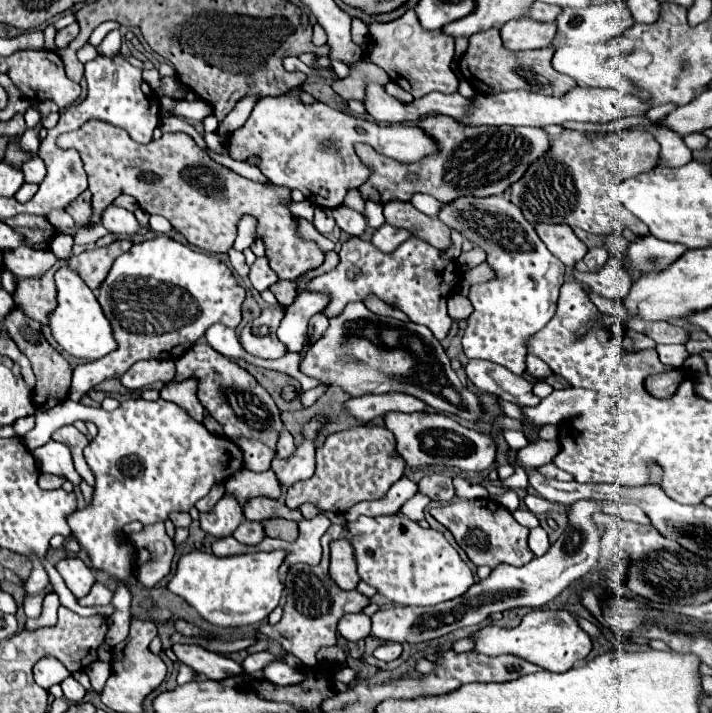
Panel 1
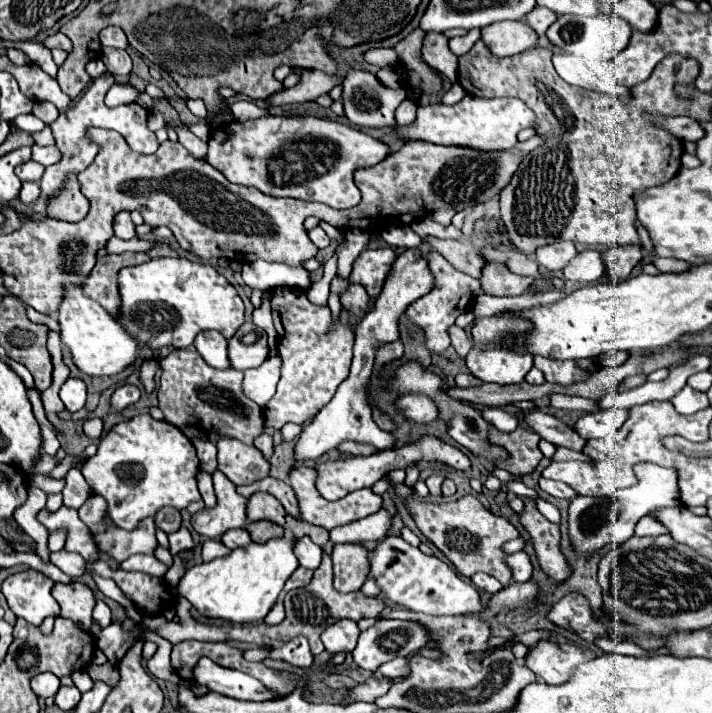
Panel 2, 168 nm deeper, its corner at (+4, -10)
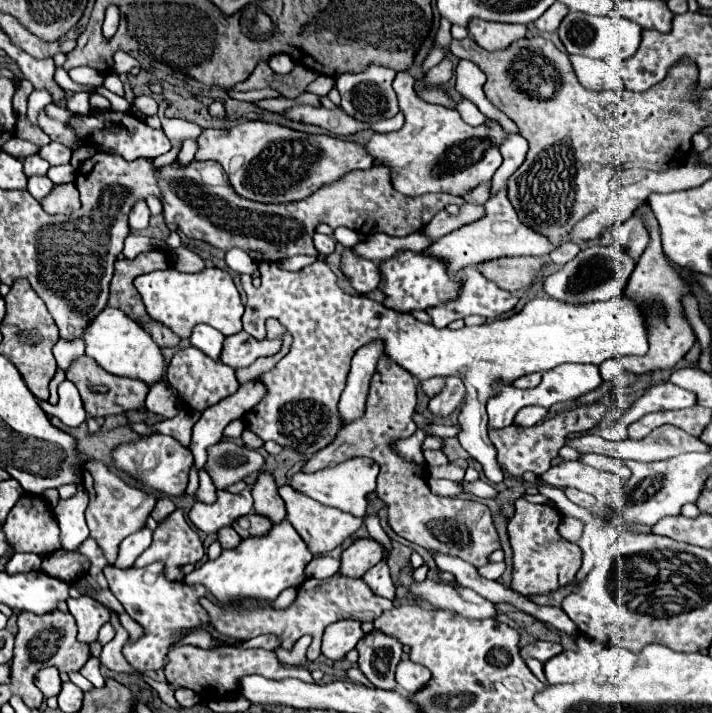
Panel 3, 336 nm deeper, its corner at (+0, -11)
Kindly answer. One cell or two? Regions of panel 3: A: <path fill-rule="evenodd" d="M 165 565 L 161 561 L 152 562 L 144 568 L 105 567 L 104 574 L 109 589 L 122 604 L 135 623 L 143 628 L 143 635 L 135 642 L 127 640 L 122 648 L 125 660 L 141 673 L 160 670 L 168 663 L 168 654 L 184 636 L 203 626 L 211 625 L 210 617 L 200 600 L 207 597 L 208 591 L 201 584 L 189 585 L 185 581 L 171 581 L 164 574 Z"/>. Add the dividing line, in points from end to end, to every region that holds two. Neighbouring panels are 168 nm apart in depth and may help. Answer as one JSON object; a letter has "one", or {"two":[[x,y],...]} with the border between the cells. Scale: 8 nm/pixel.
{"A":"one"}

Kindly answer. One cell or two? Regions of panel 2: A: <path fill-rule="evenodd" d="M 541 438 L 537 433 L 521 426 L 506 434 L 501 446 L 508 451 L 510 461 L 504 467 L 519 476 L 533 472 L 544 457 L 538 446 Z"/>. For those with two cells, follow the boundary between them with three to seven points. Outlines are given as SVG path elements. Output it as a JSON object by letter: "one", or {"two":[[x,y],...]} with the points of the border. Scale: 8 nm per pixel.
{"A":"one"}

